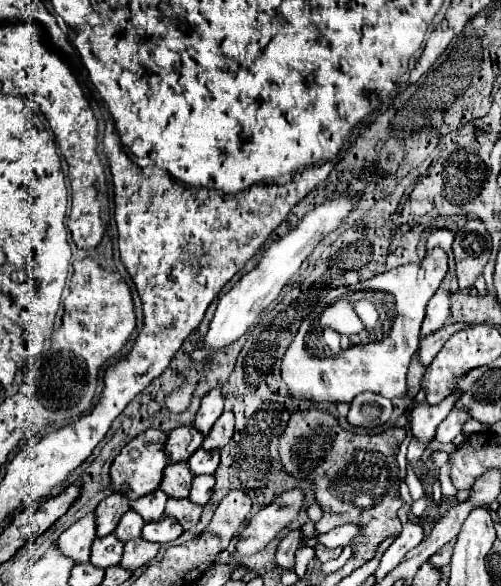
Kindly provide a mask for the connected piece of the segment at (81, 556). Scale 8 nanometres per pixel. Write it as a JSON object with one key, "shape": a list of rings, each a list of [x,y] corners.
{"shape":[[[92,512],[60,534],[58,548],[64,556],[70,556],[78,564],[82,564],[82,562],[88,562],[90,546],[92,546],[94,538],[96,538],[96,520],[94,520],[94,512]]]}

